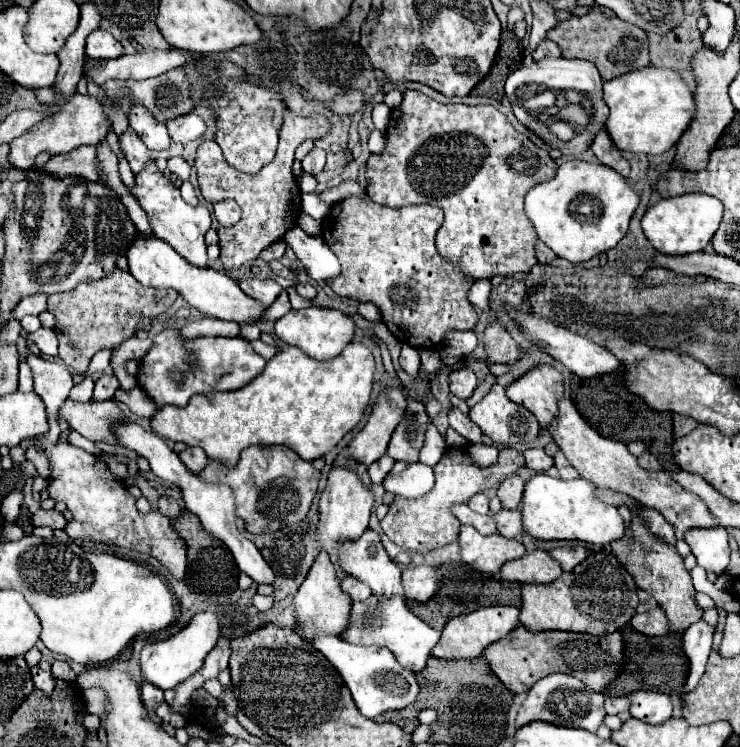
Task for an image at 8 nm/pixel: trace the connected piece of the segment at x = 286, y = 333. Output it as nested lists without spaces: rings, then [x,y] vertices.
[[[309,306],[309,308],[303,308],[303,310],[291,310],[283,318],[279,318],[275,322],[275,332],[283,342],[301,348],[311,358],[327,360],[327,358],[339,356],[343,352],[343,348],[353,340],[355,322],[353,322],[351,316],[347,316],[347,314],[339,312],[339,310]]]

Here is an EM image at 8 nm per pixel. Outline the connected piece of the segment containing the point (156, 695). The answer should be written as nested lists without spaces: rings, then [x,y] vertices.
[[[141,678],[141,698],[149,710],[155,710],[163,702],[163,690],[155,688],[155,684],[147,684],[147,680]]]

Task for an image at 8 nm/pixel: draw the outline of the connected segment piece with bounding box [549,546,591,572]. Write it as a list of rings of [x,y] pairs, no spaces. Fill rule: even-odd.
[[[571,546],[571,548],[555,548],[549,552],[555,560],[559,560],[561,568],[571,572],[571,568],[575,568],[577,564],[581,564],[589,554],[591,550],[583,548],[583,546]]]

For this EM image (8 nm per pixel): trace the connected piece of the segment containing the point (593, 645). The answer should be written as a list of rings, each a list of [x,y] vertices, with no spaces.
[[[517,626],[515,632],[507,634],[503,640],[497,640],[483,652],[483,658],[489,662],[495,676],[513,692],[527,692],[539,678],[561,672],[579,678],[585,686],[595,692],[601,692],[607,684],[617,678],[617,672],[623,662],[623,640],[619,632],[605,634],[605,636],[591,636],[591,634],[575,634],[575,632],[539,632],[533,634],[525,626]]]

